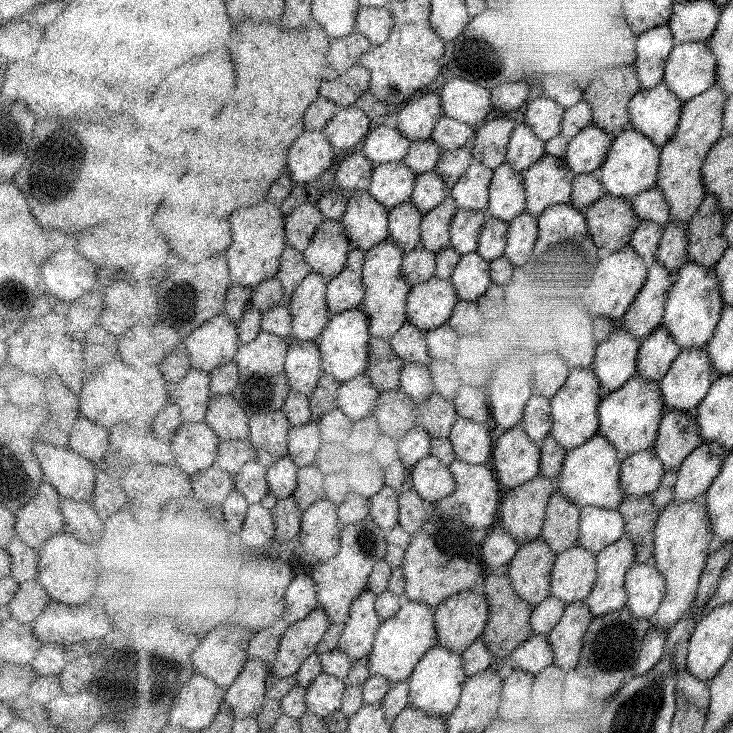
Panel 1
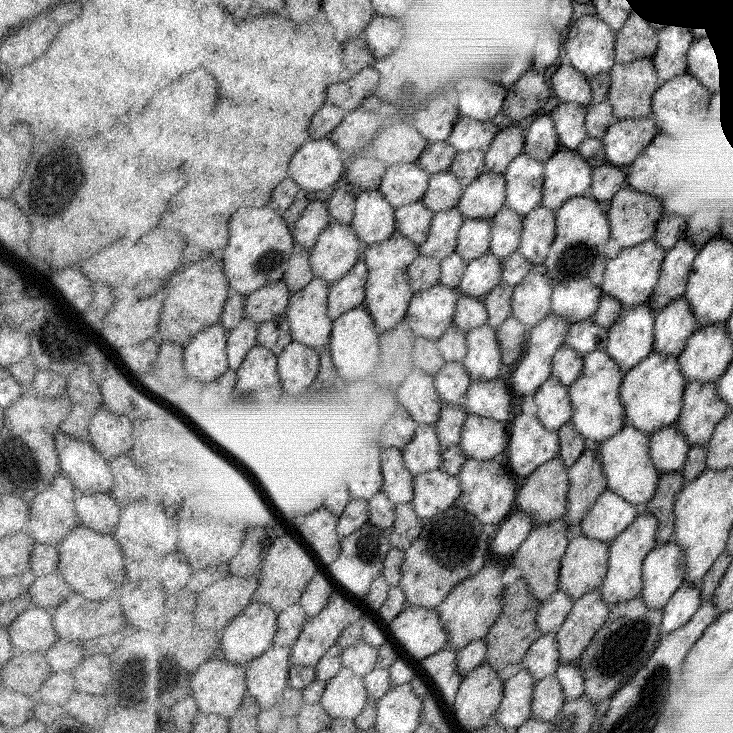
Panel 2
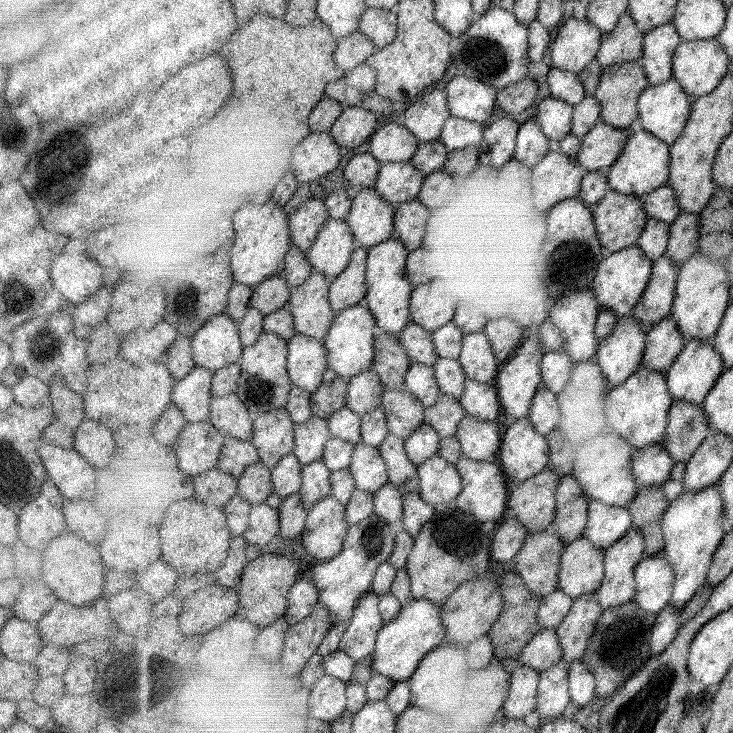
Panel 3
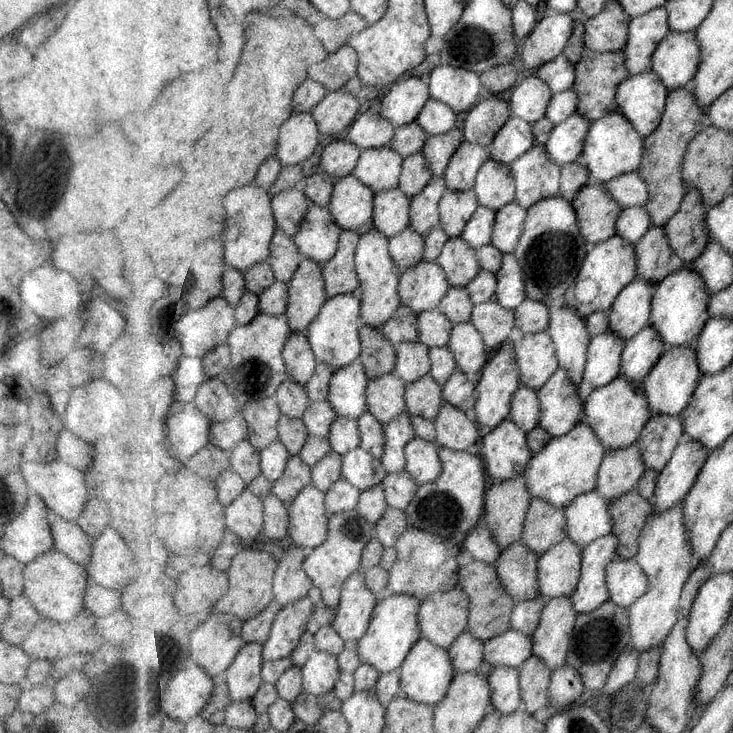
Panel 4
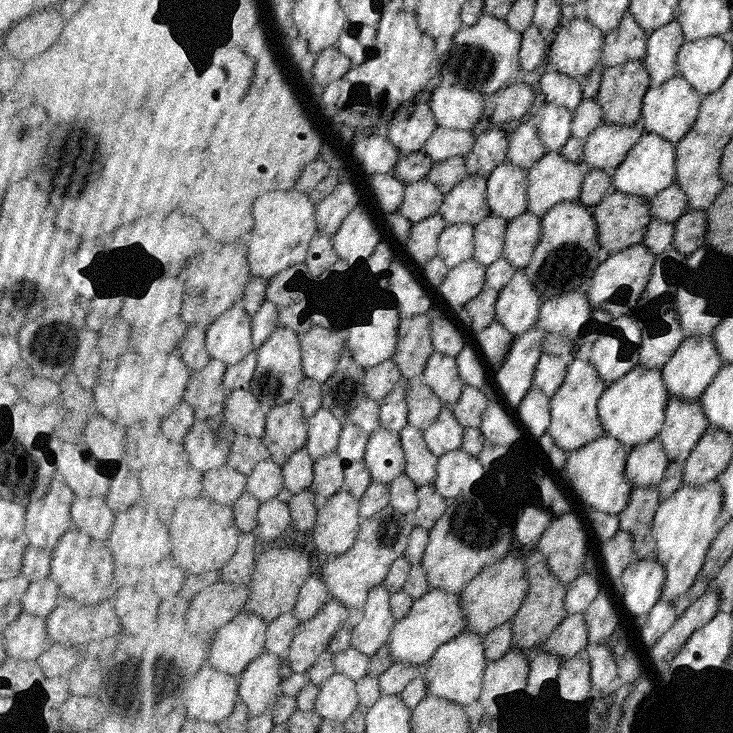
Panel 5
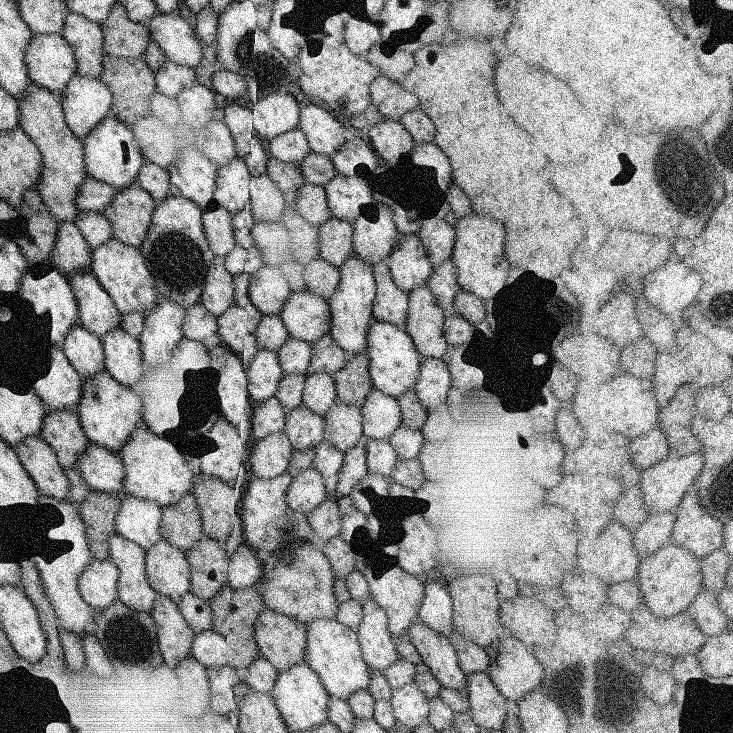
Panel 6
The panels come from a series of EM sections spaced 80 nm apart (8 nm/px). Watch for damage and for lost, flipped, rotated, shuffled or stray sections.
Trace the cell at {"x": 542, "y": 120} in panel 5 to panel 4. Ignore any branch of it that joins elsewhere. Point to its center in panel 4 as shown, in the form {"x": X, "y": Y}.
{"x": 531, "y": 101}

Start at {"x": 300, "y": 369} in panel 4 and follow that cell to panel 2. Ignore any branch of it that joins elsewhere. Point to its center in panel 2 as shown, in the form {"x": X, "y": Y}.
{"x": 299, "y": 365}

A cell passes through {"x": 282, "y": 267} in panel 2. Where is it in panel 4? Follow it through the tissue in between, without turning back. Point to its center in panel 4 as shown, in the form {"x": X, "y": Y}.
{"x": 251, "y": 223}

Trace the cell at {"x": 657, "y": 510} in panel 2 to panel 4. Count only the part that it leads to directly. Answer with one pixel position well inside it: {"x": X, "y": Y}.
{"x": 631, "y": 512}

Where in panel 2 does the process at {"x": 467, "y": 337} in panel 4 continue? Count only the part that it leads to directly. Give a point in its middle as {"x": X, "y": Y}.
{"x": 484, "y": 360}

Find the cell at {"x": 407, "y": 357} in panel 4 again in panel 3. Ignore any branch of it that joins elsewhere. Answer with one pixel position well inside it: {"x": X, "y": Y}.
{"x": 421, "y": 379}

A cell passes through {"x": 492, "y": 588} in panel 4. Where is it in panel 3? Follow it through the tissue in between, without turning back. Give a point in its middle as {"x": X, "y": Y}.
{"x": 520, "y": 624}

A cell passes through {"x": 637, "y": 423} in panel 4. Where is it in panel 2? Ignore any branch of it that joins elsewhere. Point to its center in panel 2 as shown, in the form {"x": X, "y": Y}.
{"x": 654, "y": 393}

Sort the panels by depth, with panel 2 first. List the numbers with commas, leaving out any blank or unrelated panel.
2, 5, 3, 1, 6, 4

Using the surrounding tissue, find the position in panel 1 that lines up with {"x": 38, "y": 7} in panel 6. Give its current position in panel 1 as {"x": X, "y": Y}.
{"x": 694, "y": 19}

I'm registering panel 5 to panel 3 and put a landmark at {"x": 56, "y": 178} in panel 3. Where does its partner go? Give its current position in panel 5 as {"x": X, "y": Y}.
{"x": 64, "y": 173}

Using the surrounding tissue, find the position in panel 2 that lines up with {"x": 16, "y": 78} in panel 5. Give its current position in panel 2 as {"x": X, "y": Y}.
{"x": 1, "y": 90}

